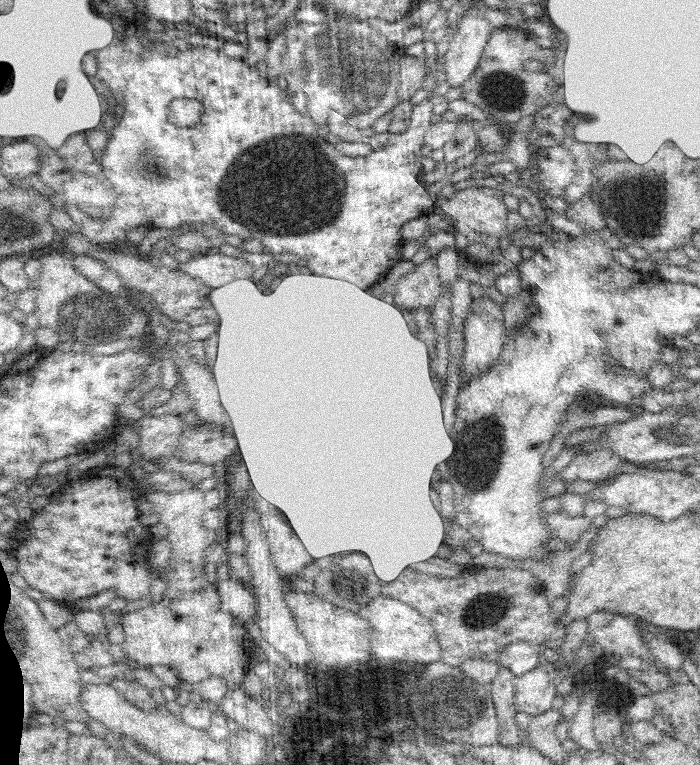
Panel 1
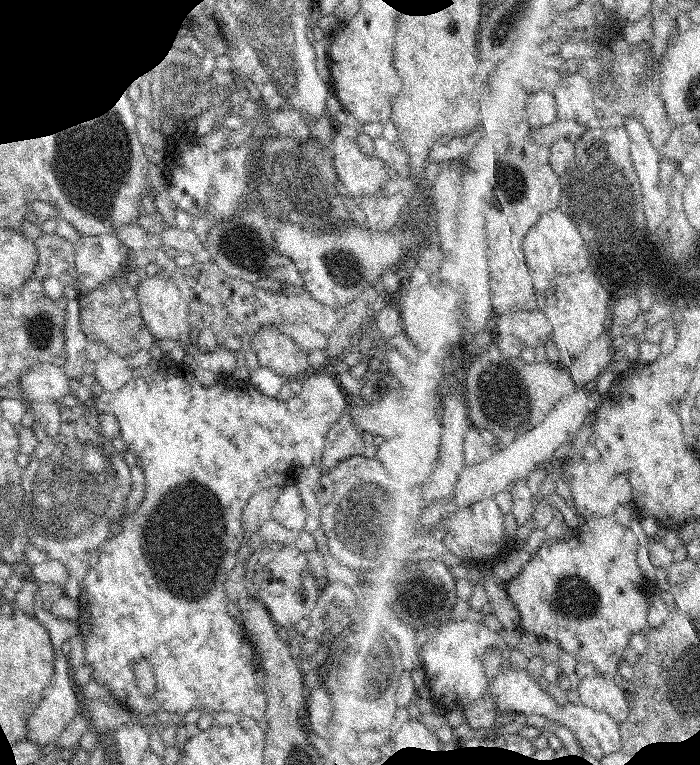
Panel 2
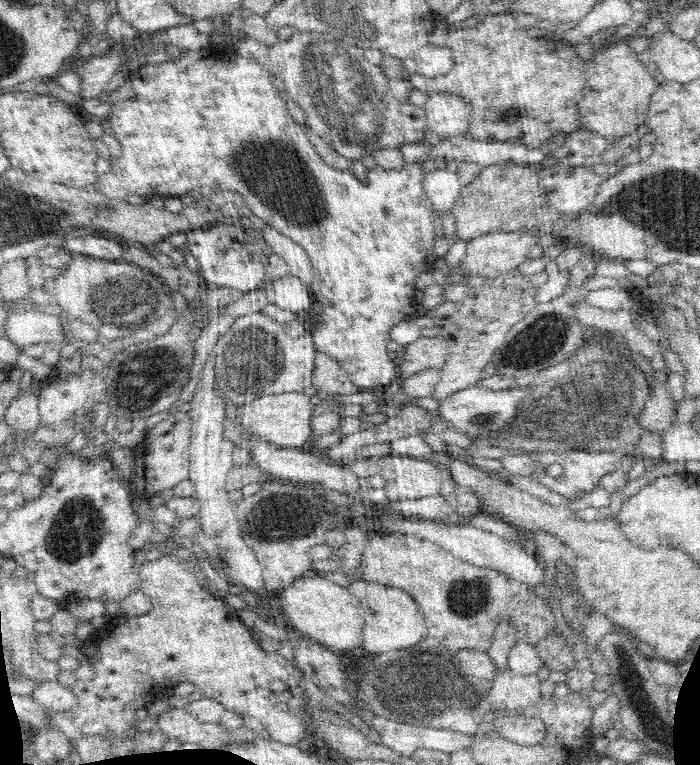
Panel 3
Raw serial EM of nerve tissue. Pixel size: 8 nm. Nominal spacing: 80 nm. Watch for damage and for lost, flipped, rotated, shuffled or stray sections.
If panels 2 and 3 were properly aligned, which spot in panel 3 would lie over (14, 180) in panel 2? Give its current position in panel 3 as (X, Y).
(689, 128)

